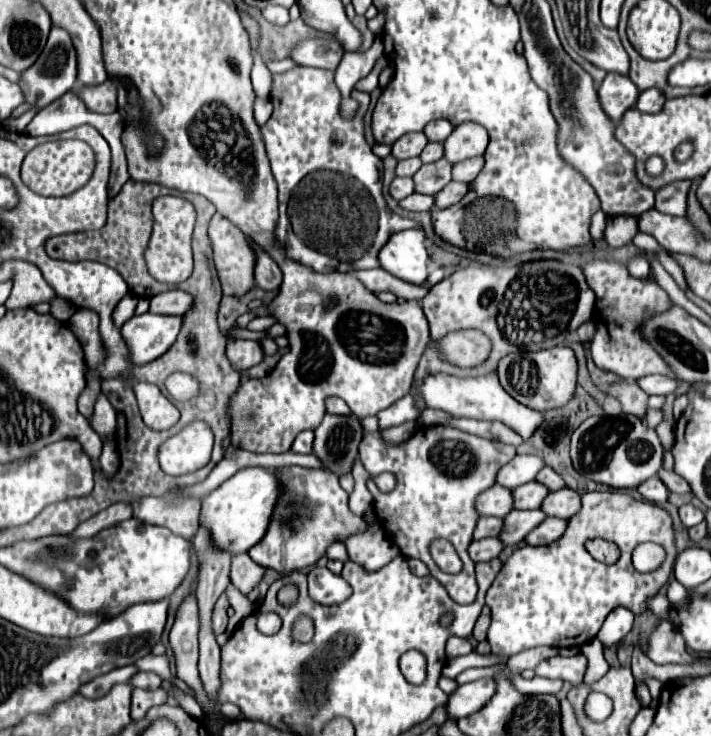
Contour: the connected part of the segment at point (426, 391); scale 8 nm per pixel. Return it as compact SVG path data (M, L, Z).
M434 373L428 375L420 381L418 393L424 399L426 407L430 409L440 409L450 415L458 417L472 417L472 419L492 419L492 421L502 421L508 427L512 427L522 439L528 439L534 429L544 421L544 415L540 411L528 409L520 403L516 403L498 383L498 375L486 373L484 377L450 377L446 373Z

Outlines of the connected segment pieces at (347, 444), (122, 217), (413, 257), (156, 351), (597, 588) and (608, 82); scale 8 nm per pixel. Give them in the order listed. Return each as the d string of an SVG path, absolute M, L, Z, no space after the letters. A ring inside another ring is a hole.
M326 413L316 427L312 453L320 459L322 469L342 477L348 475L358 459L358 447L364 439L364 427L356 415Z
M128 179L122 187L122 191L108 203L108 221L100 231L84 231L84 233L70 233L70 235L58 235L48 239L46 253L52 259L68 259L68 261L100 261L112 269L116 269L124 281L128 283L130 291L136 297L154 297L158 293L164 293L172 289L170 285L158 283L150 277L146 263L144 263L144 247L148 243L150 231L152 231L152 211L150 205L160 195L174 195L174 189L146 183L146 181L134 181Z
M408 229L392 235L378 255L380 265L388 273L408 283L424 285L428 279L428 261L430 261L424 241L426 235L422 229Z
M144 313L134 315L128 323L122 325L122 337L132 353L136 365L146 365L172 347L176 341L184 319L178 315L158 315Z
M584 493L582 495L582 509L576 513L562 539L558 539L552 545L546 547L532 547L524 545L516 549L510 559L504 563L502 571L496 575L494 583L490 585L486 593L486 605L492 609L492 623L488 629L488 643L492 647L492 653L496 655L516 655L524 649L548 645L548 647L560 647L560 641L566 641L570 647L580 647L596 637L600 631L604 619L612 609L618 605L632 609L636 615L644 611L644 601L658 593L660 587L668 581L672 563L676 557L676 547L674 547L674 529L672 529L672 519L670 515L648 501L636 501L626 493ZM602 537L606 541L614 541L620 547L620 559L614 565L604 565L596 559L590 557L590 553L584 549L586 539L596 539ZM644 541L654 541L666 549L666 559L664 563L652 571L652 573L636 573L632 567L630 555L636 545Z
M608 73L598 89L600 105L614 123L622 119L624 111L636 105L638 97L640 97L640 91L636 91L636 85L632 83L632 79L622 73Z

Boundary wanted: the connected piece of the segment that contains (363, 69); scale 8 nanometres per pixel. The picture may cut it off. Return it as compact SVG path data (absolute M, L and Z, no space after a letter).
M380 35L375 36L372 47L368 51L354 51L354 53L346 51L340 65L338 65L338 69L336 69L336 85L338 85L338 89L342 93L344 91L350 93L354 89L354 85L372 71L376 59L383 55L384 45Z

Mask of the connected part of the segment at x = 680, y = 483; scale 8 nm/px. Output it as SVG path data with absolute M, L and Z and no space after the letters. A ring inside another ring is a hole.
M660 469L660 473L658 473L658 477L664 481L664 485L672 491L672 493L690 493L690 485L680 477L680 475L676 475L676 473L670 473L670 471L666 471L666 469Z

